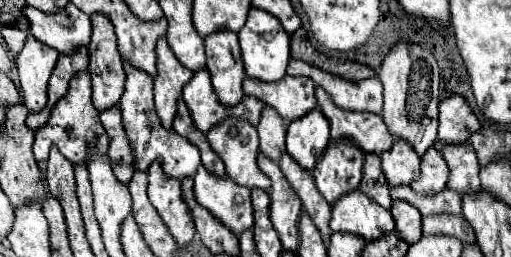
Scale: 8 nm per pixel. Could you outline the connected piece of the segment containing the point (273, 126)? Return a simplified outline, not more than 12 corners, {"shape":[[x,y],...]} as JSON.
{"shape":[[264,107],[256,129],[260,153],[280,163],[286,123]]}

